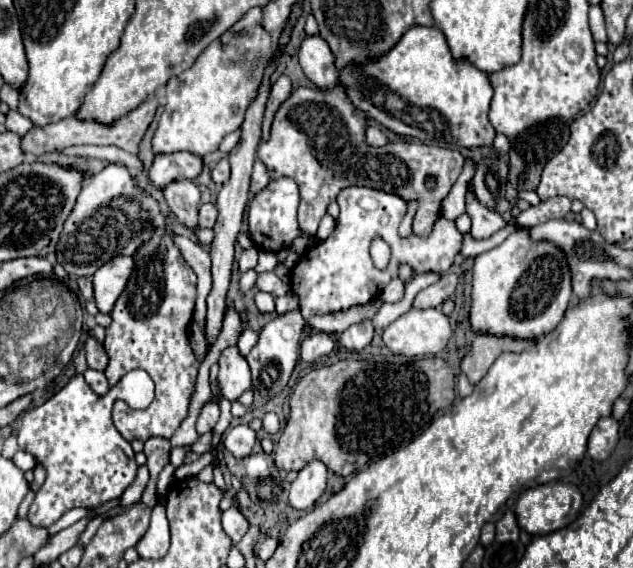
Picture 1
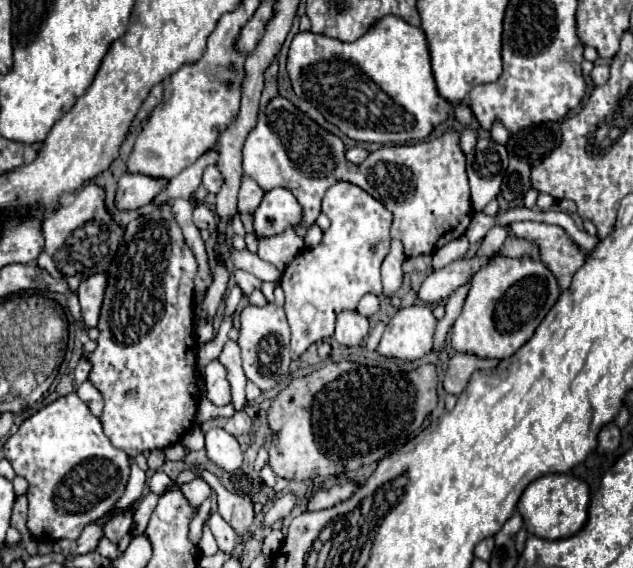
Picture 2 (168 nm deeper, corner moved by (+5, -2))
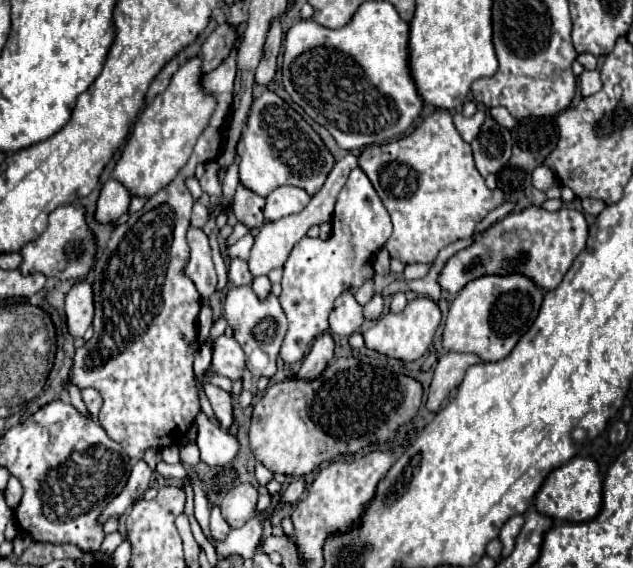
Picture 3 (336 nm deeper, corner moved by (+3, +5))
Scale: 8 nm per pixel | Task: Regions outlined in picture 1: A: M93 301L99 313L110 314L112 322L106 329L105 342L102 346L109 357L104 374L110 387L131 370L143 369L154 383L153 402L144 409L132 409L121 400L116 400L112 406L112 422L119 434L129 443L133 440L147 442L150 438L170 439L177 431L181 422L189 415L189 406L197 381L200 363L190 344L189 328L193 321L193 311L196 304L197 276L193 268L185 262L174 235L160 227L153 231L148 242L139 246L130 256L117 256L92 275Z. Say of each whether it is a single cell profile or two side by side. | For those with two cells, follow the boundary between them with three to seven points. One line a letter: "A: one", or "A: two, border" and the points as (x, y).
A: two, border (132, 256), (132, 270), (110, 313)

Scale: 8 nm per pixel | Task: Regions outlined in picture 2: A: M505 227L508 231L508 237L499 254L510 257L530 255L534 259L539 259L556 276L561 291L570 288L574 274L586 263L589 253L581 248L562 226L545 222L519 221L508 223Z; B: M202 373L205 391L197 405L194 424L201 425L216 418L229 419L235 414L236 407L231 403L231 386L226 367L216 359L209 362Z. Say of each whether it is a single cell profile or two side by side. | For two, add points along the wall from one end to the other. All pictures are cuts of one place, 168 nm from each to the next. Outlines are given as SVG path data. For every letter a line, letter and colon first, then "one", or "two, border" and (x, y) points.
A: two, border (508, 237), (513, 236), (530, 241), (536, 247), (539, 258)
B: two, border (203, 392), (216, 405), (231, 403)

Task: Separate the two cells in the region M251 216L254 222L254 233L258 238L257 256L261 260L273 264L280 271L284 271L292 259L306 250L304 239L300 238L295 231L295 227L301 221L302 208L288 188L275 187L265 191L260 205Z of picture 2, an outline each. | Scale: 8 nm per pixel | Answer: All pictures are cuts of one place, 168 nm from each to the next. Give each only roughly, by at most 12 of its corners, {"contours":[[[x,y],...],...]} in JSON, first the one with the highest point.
{"contours":[[[288,188],[264,192],[251,215],[257,238],[296,227],[300,203]],[[295,227],[258,238],[257,256],[284,271],[304,239]]]}

